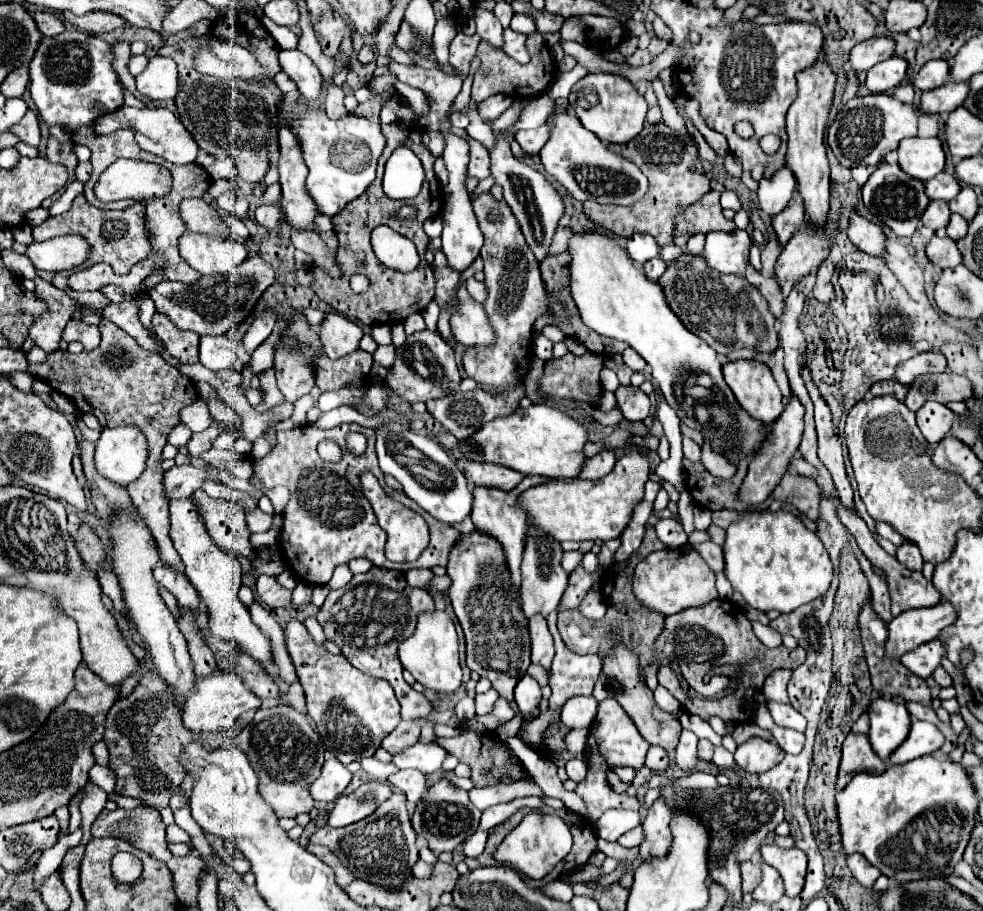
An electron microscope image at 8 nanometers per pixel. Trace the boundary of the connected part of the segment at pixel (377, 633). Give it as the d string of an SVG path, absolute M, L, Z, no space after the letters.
M370 568L366 574L356 574L352 582L342 590L332 590L318 612L318 622L322 624L326 638L338 644L342 656L350 660L354 668L360 668L364 674L384 678L396 692L396 698L402 706L400 714L404 720L414 718L430 718L436 723L450 727L459 726L454 708L467 693L460 688L452 695L440 696L434 708L424 694L418 694L406 680L402 678L402 664L398 660L398 646L408 636L414 634L416 620L422 612L434 612L432 596L422 588L410 588L404 572Z

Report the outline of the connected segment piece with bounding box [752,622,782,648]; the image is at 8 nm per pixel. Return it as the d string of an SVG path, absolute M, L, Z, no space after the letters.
M754 622L752 626L754 626L754 634L758 636L758 640L760 640L764 646L774 648L774 646L780 646L780 644L782 644L782 636L780 636L774 628L766 628L766 626L762 626L760 622Z

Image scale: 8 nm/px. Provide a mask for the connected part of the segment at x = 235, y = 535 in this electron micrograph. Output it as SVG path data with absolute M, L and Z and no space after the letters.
M196 490L192 494L192 500L198 506L198 512L204 520L206 532L218 544L220 548L232 550L236 554L242 554L250 560L254 560L254 550L248 542L248 526L244 522L244 512L238 504L230 504L224 500L210 498L204 490Z

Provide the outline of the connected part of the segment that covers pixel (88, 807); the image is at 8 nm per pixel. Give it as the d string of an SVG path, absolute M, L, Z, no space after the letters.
M88 782L82 790L82 800L80 800L80 812L82 812L82 828L84 828L84 838L82 844L90 842L90 824L94 818L104 810L104 804L108 800L108 794L100 790L94 782Z

